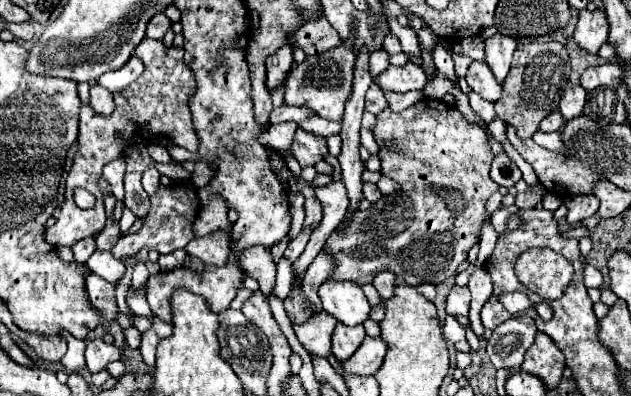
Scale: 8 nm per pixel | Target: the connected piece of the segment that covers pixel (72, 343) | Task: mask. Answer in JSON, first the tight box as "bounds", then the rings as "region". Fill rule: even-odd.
{"bounds":[61,331,84,372],"region":[[[63,331],[61,335],[67,341],[68,347],[62,362],[66,372],[80,372],[80,368],[84,366],[84,342],[74,338],[67,331]]]}

